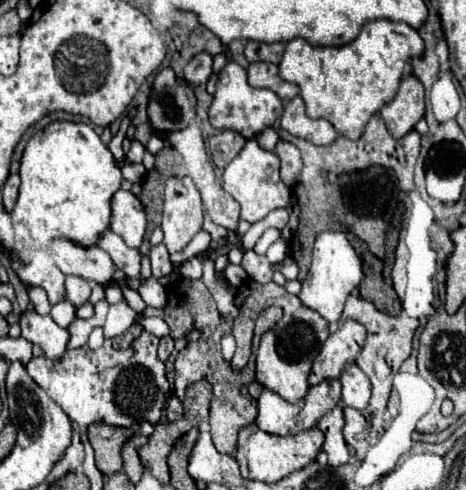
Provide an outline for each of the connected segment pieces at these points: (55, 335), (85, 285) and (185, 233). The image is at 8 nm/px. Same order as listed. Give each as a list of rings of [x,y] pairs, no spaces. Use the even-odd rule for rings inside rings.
[[[24,311],[20,315],[20,327],[22,327],[22,337],[34,345],[40,345],[48,359],[58,359],[66,351],[66,341],[70,335],[66,329],[56,325],[56,321],[50,315]]]
[[[66,277],[66,299],[74,305],[84,305],[90,297],[90,283],[80,277]]]
[[[172,177],[166,181],[164,191],[164,211],[162,211],[162,231],[164,245],[170,253],[182,251],[188,241],[202,229],[204,209],[200,191],[192,179]]]

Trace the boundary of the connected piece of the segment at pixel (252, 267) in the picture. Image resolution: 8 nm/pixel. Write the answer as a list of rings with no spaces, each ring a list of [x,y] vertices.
[[[254,249],[244,251],[244,255],[242,255],[242,267],[248,273],[248,277],[258,281],[258,283],[268,283],[272,279],[272,269],[270,269],[266,257],[258,255]]]

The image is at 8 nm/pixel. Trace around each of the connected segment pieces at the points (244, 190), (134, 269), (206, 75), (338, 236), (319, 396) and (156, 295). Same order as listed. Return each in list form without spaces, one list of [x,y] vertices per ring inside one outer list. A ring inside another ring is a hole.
[[[248,139],[242,147],[240,155],[232,159],[232,163],[224,169],[222,185],[224,189],[240,203],[242,213],[240,219],[248,223],[256,223],[264,219],[270,211],[278,207],[286,207],[290,203],[290,189],[280,181],[280,159],[272,151],[266,151],[258,145],[256,139]]]
[[[106,229],[96,245],[102,247],[112,257],[114,265],[118,269],[122,269],[128,277],[138,277],[140,275],[140,259],[142,259],[140,251],[138,249],[130,249],[124,243],[124,239],[120,239],[120,235],[116,235],[114,231]]]
[[[208,51],[198,53],[186,67],[184,67],[184,77],[188,83],[198,85],[198,83],[206,83],[212,75],[212,55]]]
[[[322,231],[318,233],[312,249],[312,265],[308,271],[308,277],[302,281],[302,289],[298,293],[298,299],[318,311],[328,323],[334,323],[340,319],[344,301],[350,295],[354,287],[358,287],[362,279],[362,261],[358,259],[356,251],[348,243],[346,235],[342,231]]]
[[[324,379],[324,383],[312,385],[306,395],[298,401],[298,403],[286,403],[282,397],[278,397],[276,393],[264,389],[262,395],[258,397],[258,417],[256,417],[256,425],[266,431],[266,433],[274,433],[274,435],[290,435],[290,433],[300,433],[304,429],[310,429],[318,423],[318,419],[328,413],[332,407],[336,407],[340,403],[340,381],[338,379]]]
[[[148,277],[138,287],[138,293],[142,295],[144,303],[150,307],[164,307],[166,305],[166,291],[164,285],[158,281],[158,277]]]

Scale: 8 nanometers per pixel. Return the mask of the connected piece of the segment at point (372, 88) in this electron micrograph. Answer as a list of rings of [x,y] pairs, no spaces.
[[[376,19],[368,21],[348,45],[314,47],[300,37],[288,41],[278,69],[284,81],[300,87],[308,117],[328,119],[340,135],[360,139],[368,119],[396,95],[406,61],[422,51],[424,41],[408,23]]]

